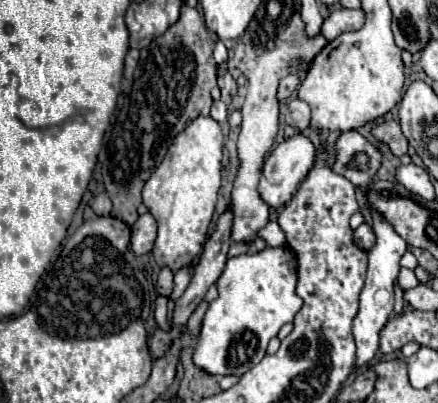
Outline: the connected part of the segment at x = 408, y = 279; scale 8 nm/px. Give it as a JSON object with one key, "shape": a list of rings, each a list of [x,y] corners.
{"shape":[[[402,269],[402,271],[400,271],[400,277],[398,277],[398,283],[400,283],[400,289],[402,289],[402,291],[408,291],[408,289],[416,287],[420,281],[418,281],[418,277],[414,275],[414,269]]]}

